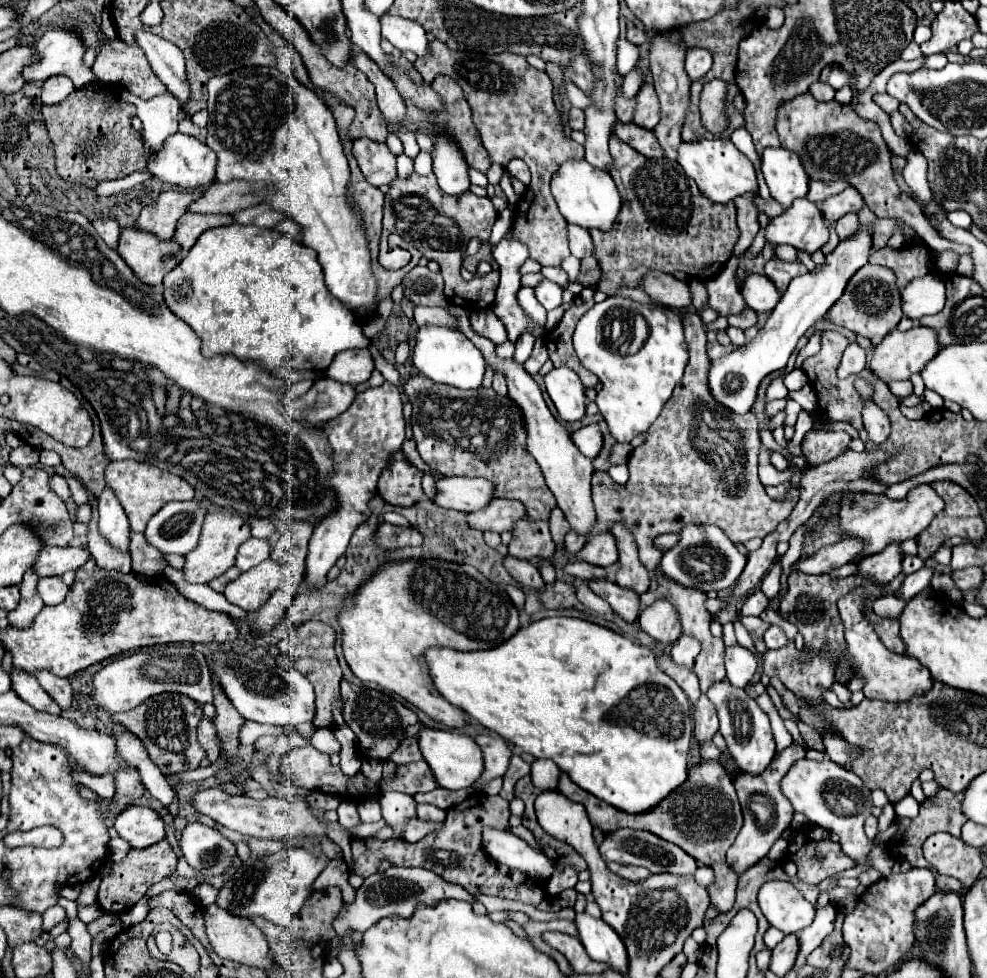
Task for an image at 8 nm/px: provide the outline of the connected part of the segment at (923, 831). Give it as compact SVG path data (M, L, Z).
M942 788L936 796L932 798L926 798L924 804L920 804L920 814L918 818L914 820L904 820L900 818L900 832L902 832L902 856L912 864L912 866L918 866L918 868L928 868L932 874L934 874L934 868L926 862L926 858L922 856L922 844L924 840L930 836L930 834L936 834L936 832L954 832L954 836L960 836L960 828L962 824L968 820L966 814L962 812L962 792L960 794L954 794L946 788Z

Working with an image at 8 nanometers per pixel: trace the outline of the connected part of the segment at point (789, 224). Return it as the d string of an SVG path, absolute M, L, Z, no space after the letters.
M806 198L794 204L766 226L766 240L774 244L790 244L808 254L820 250L828 242L828 226L818 206Z

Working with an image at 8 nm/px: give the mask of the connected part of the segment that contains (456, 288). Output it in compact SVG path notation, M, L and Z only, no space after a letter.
M430 172L428 176L412 174L408 180L394 180L392 188L388 192L388 202L396 204L384 204L384 230L388 234L396 232L406 242L412 242L422 256L428 260L434 260L442 266L444 276L444 292L452 306L466 308L468 312L486 308L494 302L494 292L498 288L498 272L492 272L492 280L474 280L466 282L460 276L460 258L468 248L468 242L472 238L488 240L492 224L498 216L494 212L494 204L490 198L478 198L472 192L466 192L462 196L450 196L442 192L436 184L436 176Z

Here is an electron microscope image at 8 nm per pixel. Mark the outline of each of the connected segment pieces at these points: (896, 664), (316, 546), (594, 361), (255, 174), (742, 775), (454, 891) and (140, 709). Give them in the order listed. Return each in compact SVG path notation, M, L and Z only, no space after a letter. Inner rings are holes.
M854 588L844 598L838 600L838 609L842 622L844 622L844 636L848 644L848 654L844 660L840 660L840 666L836 668L836 682L846 684L846 672L850 672L850 658L852 658L852 670L854 674L860 674L866 678L864 694L866 698L876 698L884 702L908 702L914 696L922 696L930 690L934 684L928 668L918 664L912 656L900 656L890 652L874 632L872 624L864 616L864 600L866 592L864 588Z
M384 382L378 388L368 388L356 394L350 408L344 414L330 420L324 430L334 448L336 474L332 476L332 486L338 496L338 510L326 516L314 528L314 534L310 538L304 580L312 590L320 590L326 584L326 574L336 564L336 560L346 552L352 532L356 530L356 526L368 520L368 502L376 492L380 472L388 464L388 456L402 448L404 416L400 390L394 384Z
M612 296L600 304L594 304L580 318L574 332L574 350L582 364L592 370L604 386L604 390L600 390L596 396L596 404L616 442L632 442L632 438L652 426L666 400L672 396L674 386L682 380L688 360L682 320L670 308L640 304L622 296ZM628 310L634 310L646 318L648 340L636 354L622 356L620 344L624 342L624 332L620 338L614 338L612 332L614 322L620 320L620 312Z
M254 66L254 68L240 68L236 72L230 72L226 76L214 76L208 82L208 112L210 112L210 120L208 120L208 138L206 144L216 152L218 156L218 164L216 164L216 180L218 182L230 182L230 180L250 180L250 182L266 182L268 186L274 188L274 194L270 194L264 202L272 204L276 210L284 210L290 218L294 218L300 226L302 226L302 242L308 248L314 248L318 252L318 262L326 274L326 286L328 290L348 308L348 310L362 310L362 308L370 308L374 306L374 274L370 272L370 252L366 248L366 242L362 240L362 228L358 228L358 216L354 216L354 212L350 212L350 208L346 208L348 200L346 200L346 184L350 180L350 168L348 168L348 160L342 152L342 142L334 124L334 116L330 112L330 108L326 108L326 104L322 104L322 100L308 90L304 84L300 84L294 76L288 76L284 72L280 72L278 68L264 68L264 66Z
M784 748L782 752L776 752L776 756L772 758L770 766L762 772L762 774L748 774L748 772L738 772L738 776L732 778L734 786L736 786L736 794L744 812L744 826L740 830L740 834L736 836L736 842L730 846L728 850L728 864L738 872L746 872L748 868L752 868L758 860L762 860L768 850L772 848L772 844L782 836L782 832L790 826L792 816L794 816L794 808L790 804L790 800L786 800L786 796L780 790L780 780L786 776L788 768L796 762L802 760L806 754L804 748Z
M390 868L384 874L374 874L370 878L364 880L364 884L356 890L356 898L352 904L346 904L336 920L332 922L334 930L338 936L342 936L346 930L356 930L356 932L366 932L372 924L376 924L380 918L386 916L402 916L402 918L410 918L414 908L420 902L426 904L436 904L440 900L464 900L464 902L476 902L476 896L472 896L468 890L464 890L458 884L450 884L444 878L440 878L438 874L426 870L426 868Z
M160 694L158 698L154 696L130 712L114 714L112 720L116 724L126 726L134 736L142 740L152 762L164 774L196 770L200 762L206 758L206 752L198 744L198 738L196 738L196 728L202 720L202 708L184 694Z

